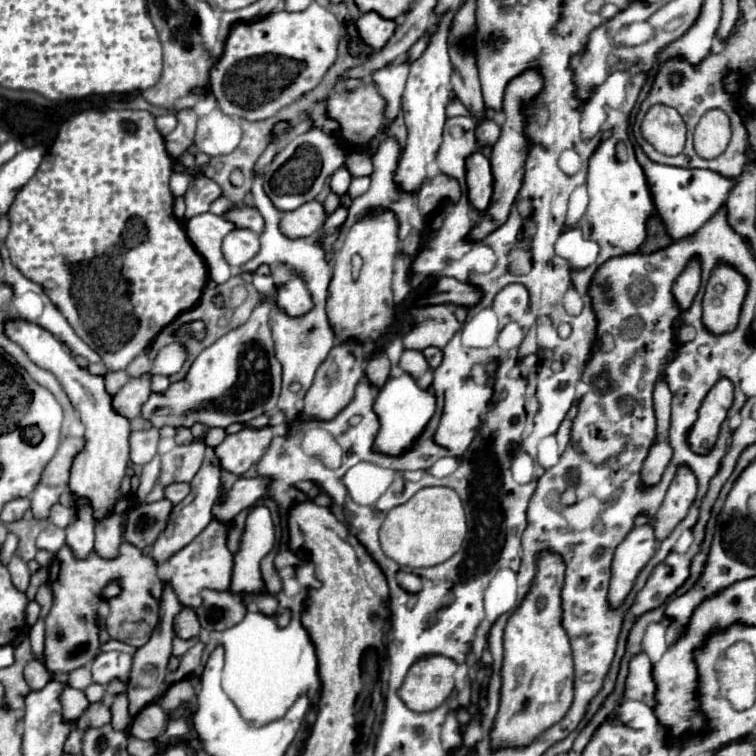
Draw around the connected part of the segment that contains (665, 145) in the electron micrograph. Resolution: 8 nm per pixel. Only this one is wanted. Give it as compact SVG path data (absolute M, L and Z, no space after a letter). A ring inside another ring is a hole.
M654 105L644 117L642 135L656 151L664 155L678 155L686 143L686 125L676 109Z

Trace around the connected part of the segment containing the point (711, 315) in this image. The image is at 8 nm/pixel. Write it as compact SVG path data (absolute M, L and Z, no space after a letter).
M718 265L706 285L702 301L702 323L714 335L726 335L738 325L746 297L746 279L728 265Z

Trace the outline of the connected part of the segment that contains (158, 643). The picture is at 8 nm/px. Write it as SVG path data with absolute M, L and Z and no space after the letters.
M166 583L164 585L164 595L162 595L162 603L160 603L160 621L158 621L158 627L154 629L150 641L146 645L142 645L136 653L134 653L134 659L132 659L132 671L130 671L130 681L128 681L128 699L130 699L130 715L138 715L148 703L156 701L166 685L164 685L164 679L166 679L166 673L168 673L168 659L172 655L172 639L174 639L174 627L172 627L172 621L176 617L176 613L182 609L176 593L172 591L172 587Z

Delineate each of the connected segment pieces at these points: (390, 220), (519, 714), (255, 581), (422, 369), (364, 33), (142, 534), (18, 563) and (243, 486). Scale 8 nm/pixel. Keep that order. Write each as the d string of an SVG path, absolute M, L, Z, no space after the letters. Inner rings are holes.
M384 213L378 217L364 217L344 237L344 245L334 259L334 275L330 281L330 297L326 303L328 321L332 323L332 331L336 331L336 339L348 343L348 339L356 339L356 343L364 345L366 341L380 339L394 325L394 297L390 289L394 259L398 253L398 223L392 213ZM352 257L362 259L362 267L358 273L358 281L352 279Z
M554 553L538 557L538 573L530 593L510 617L504 629L504 665L500 671L500 709L492 725L492 749L528 747L552 723L558 723L572 705L572 651L568 635L560 625L560 589L564 561Z
M260 505L250 511L240 543L238 555L234 555L232 587L234 595L258 595L264 591L264 579L260 579L260 561L274 549L274 521L268 507Z
M404 351L404 355L400 357L400 367L414 379L420 379L428 371L428 361L420 351Z
M370 11L370 13L364 13L358 17L356 27L358 27L364 43L368 43L372 49L380 49L380 47L384 47L384 43L388 43L388 39L394 35L398 25L392 19L384 19L384 17L376 15L374 11Z
M168 499L138 505L136 509L132 509L128 513L124 539L128 543L136 545L138 549L152 547L156 543L160 531L164 531L172 509L174 509L174 503Z
M14 557L8 565L8 571L12 575L12 583L16 585L18 591L26 591L28 583L30 583L30 571L26 567L26 563L20 557Z
M240 477L234 487L226 493L226 503L216 503L214 505L214 517L220 521L236 517L242 509L254 507L270 489L270 479L268 477Z

